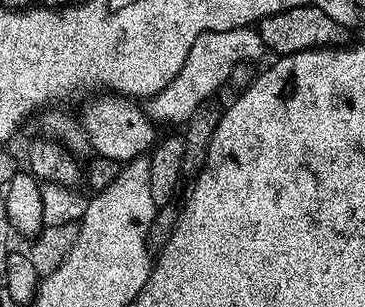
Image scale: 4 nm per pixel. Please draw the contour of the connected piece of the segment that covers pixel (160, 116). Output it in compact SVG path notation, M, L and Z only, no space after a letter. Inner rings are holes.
M257 28L233 29L232 31L212 31L201 33L192 43L192 51L188 51L188 59L184 59L184 67L180 67L180 75L161 89L158 94L149 98L148 114L151 121L181 126L196 112L201 105L211 100L210 96L223 84L230 80L230 73L237 65L254 63L258 56L263 56L262 40Z

